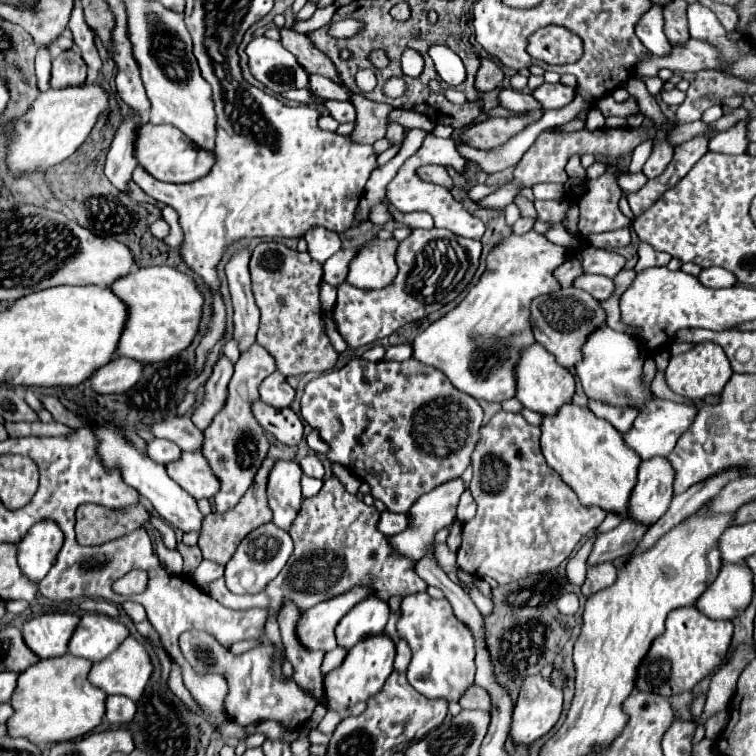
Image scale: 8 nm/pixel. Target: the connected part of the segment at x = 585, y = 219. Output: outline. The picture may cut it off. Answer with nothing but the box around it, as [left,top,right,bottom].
[563,168,631,238]

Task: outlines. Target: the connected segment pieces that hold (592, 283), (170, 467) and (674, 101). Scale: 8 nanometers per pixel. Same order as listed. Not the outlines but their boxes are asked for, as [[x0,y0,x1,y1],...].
[[573,274,613,300],[167,452,219,498],[661,90,685,106]]

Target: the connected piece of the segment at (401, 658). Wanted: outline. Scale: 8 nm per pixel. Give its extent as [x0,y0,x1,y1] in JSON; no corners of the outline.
[395,640,411,672]

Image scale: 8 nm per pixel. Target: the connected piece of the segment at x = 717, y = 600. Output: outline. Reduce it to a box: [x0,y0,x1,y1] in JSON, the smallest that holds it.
[695,562,753,620]

